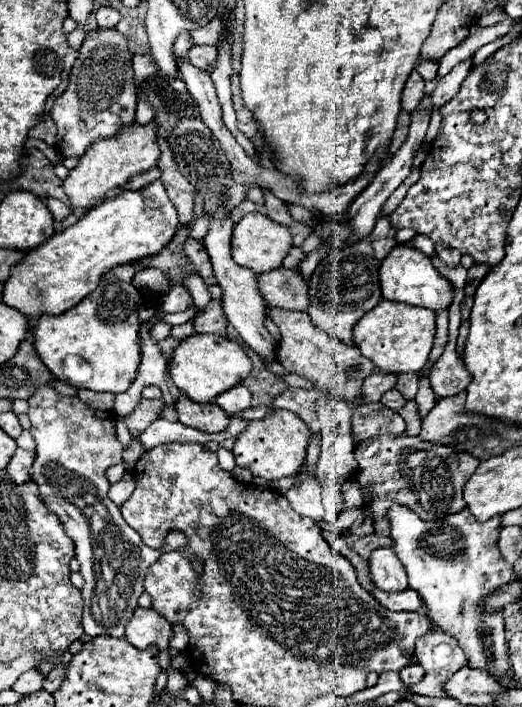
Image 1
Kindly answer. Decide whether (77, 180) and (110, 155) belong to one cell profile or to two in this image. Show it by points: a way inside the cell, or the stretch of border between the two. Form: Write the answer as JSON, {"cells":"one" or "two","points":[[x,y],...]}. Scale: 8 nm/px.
{"cells":"one","points":[[93,168]]}

